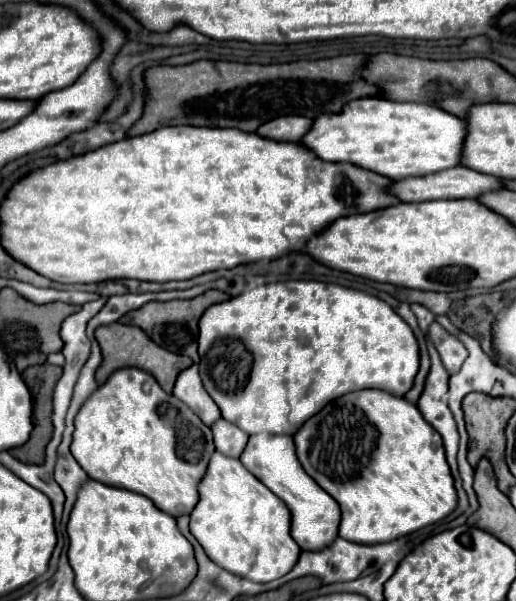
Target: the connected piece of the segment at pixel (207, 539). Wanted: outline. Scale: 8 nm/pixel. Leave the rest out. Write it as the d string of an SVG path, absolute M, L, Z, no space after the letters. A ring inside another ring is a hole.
M217 451L209 461L209 469L203 481L199 483L199 503L191 513L191 533L203 545L211 561L223 565L223 569L231 573L239 573L239 577L247 577L259 583L269 583L287 575L295 567L301 553L299 545L291 537L291 515L287 505L275 493L271 493L259 479L255 479L241 465L239 459L225 457Z

